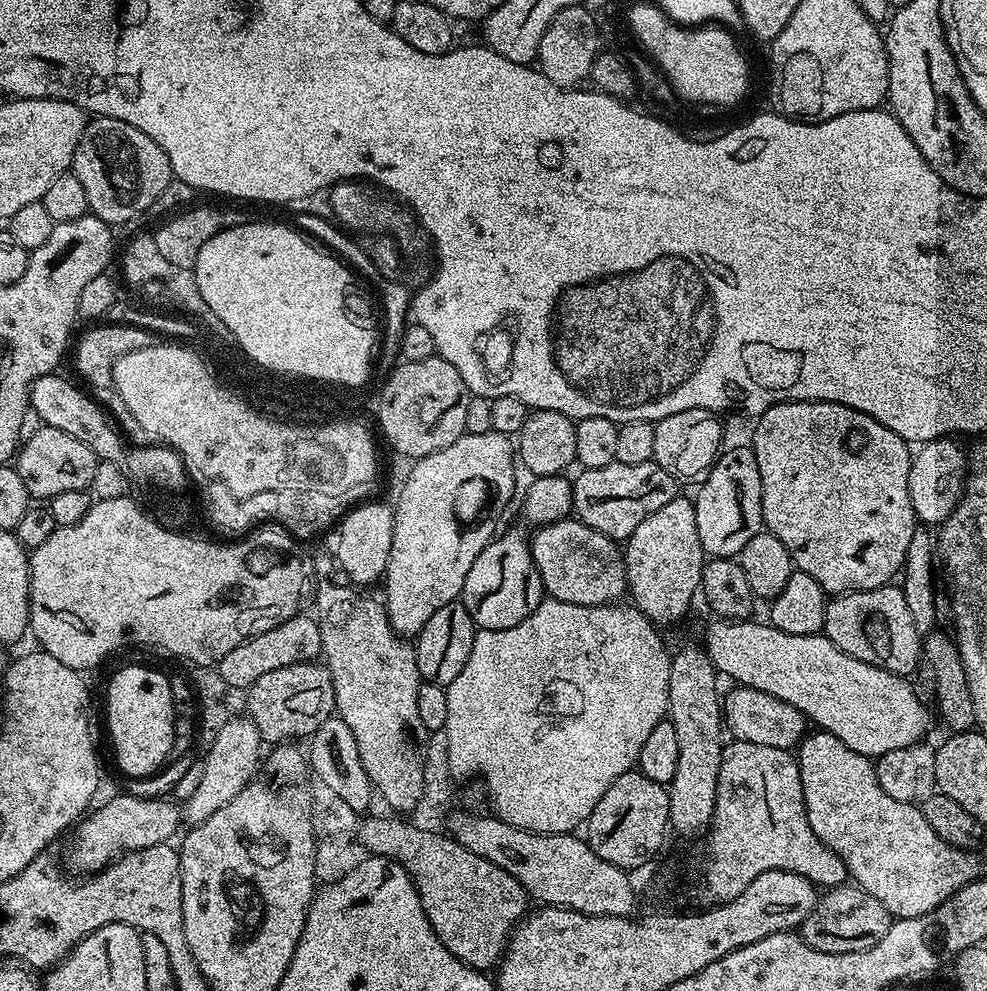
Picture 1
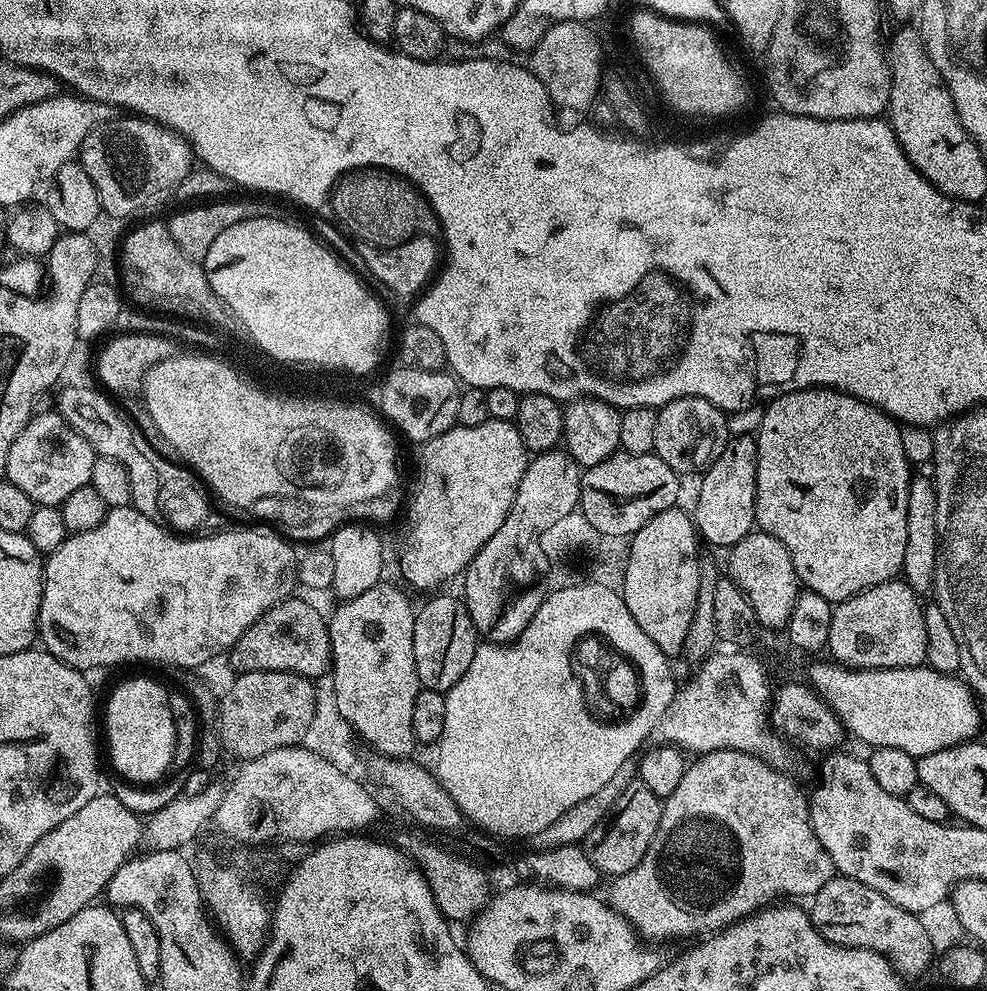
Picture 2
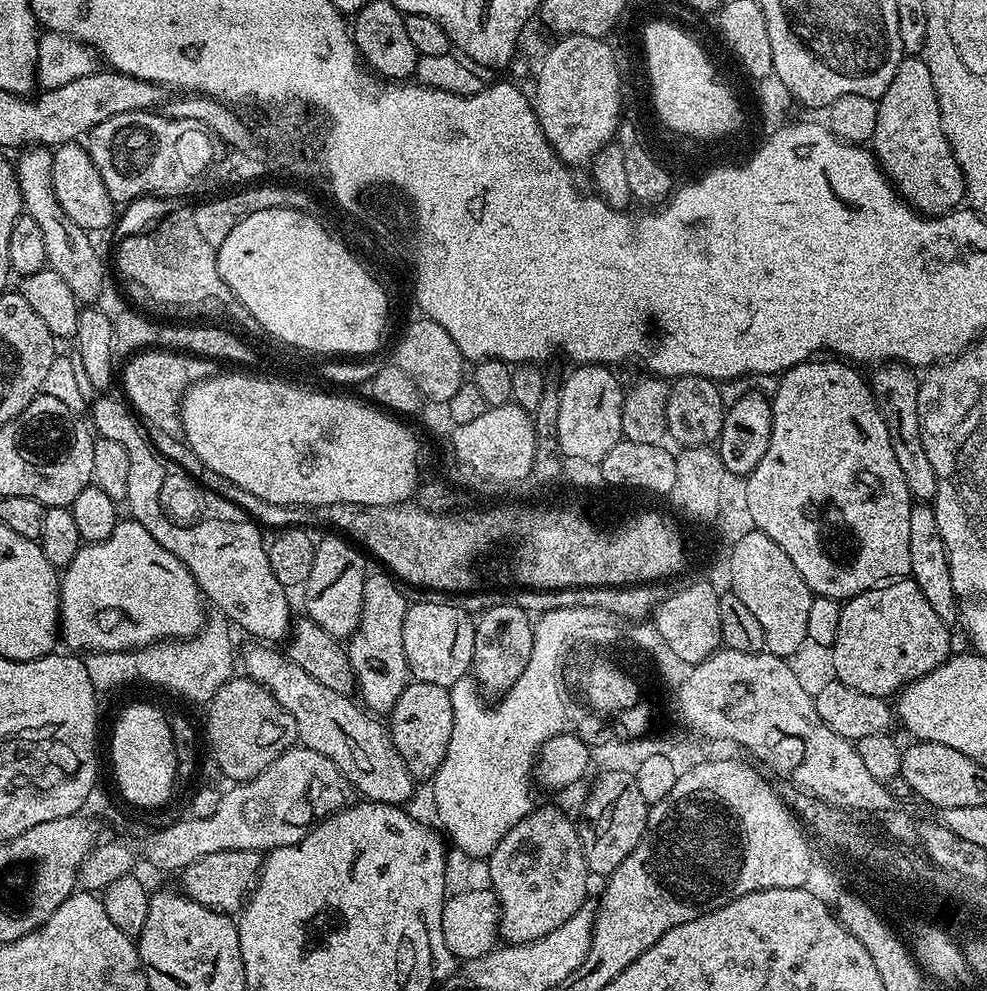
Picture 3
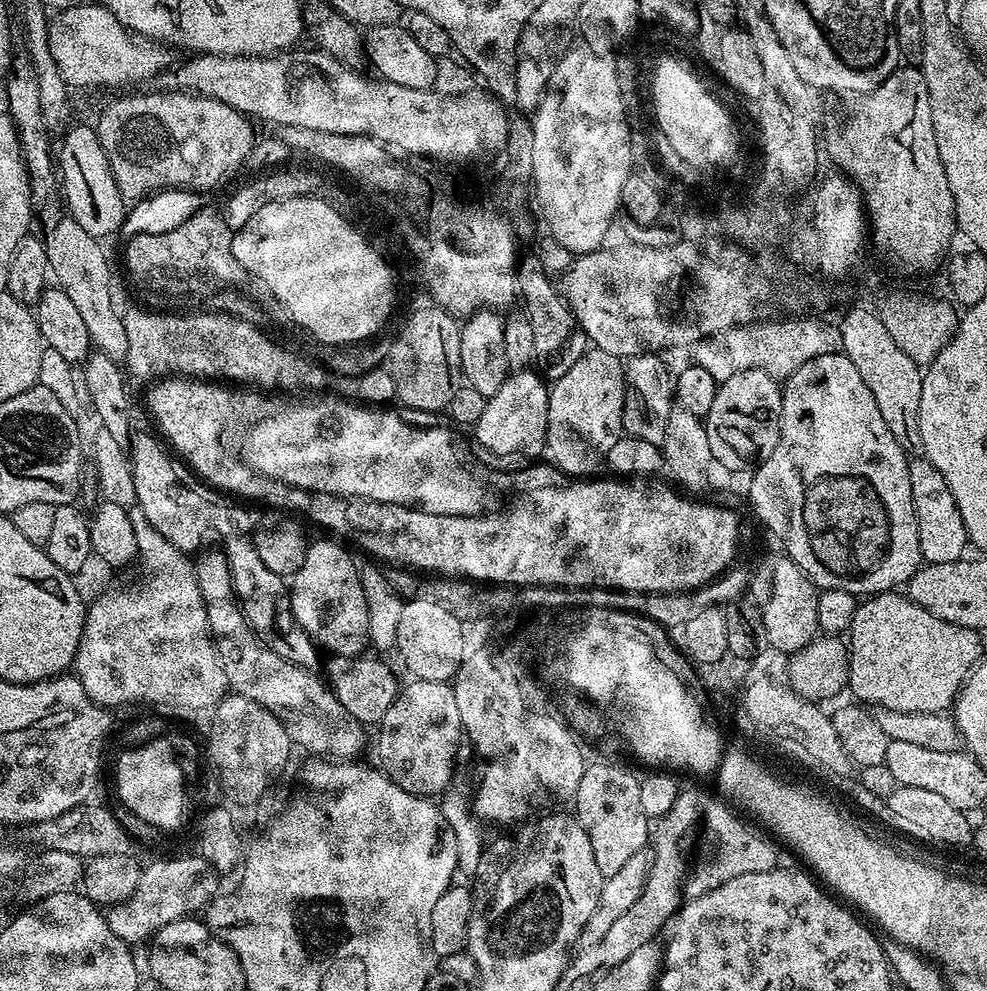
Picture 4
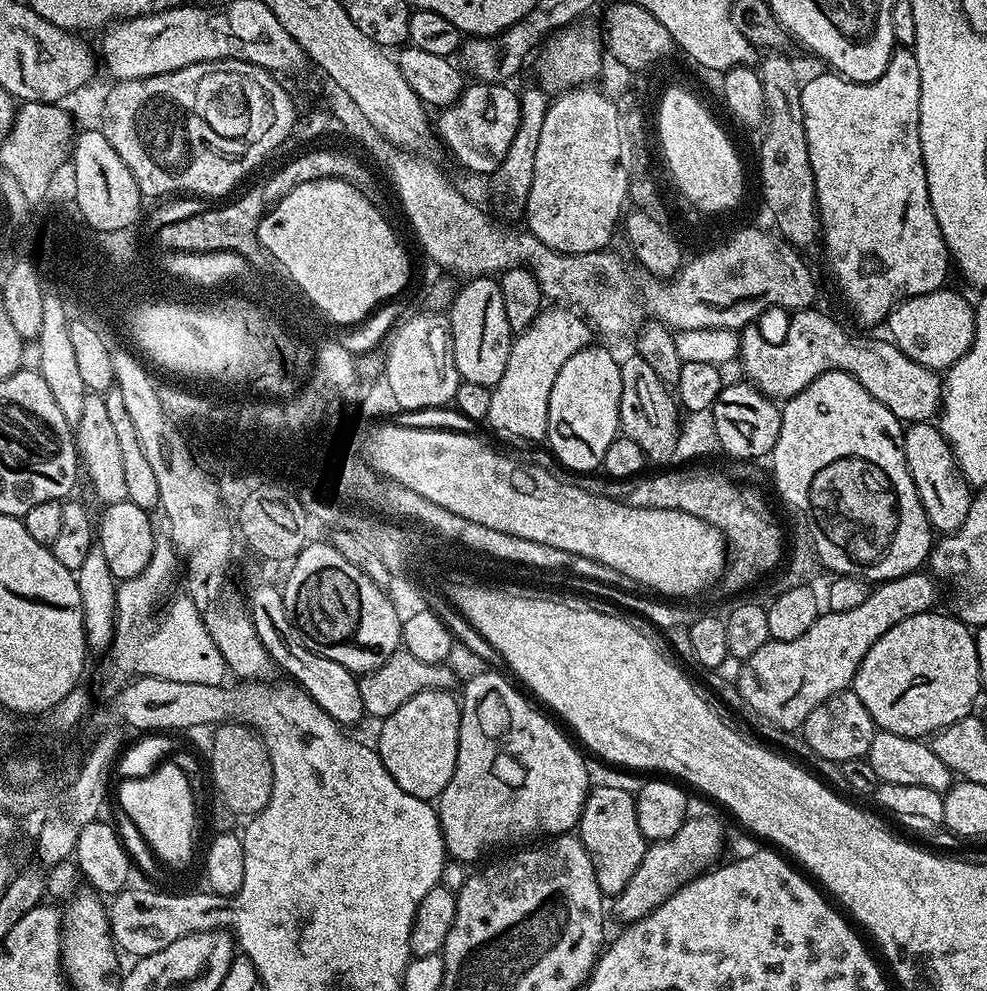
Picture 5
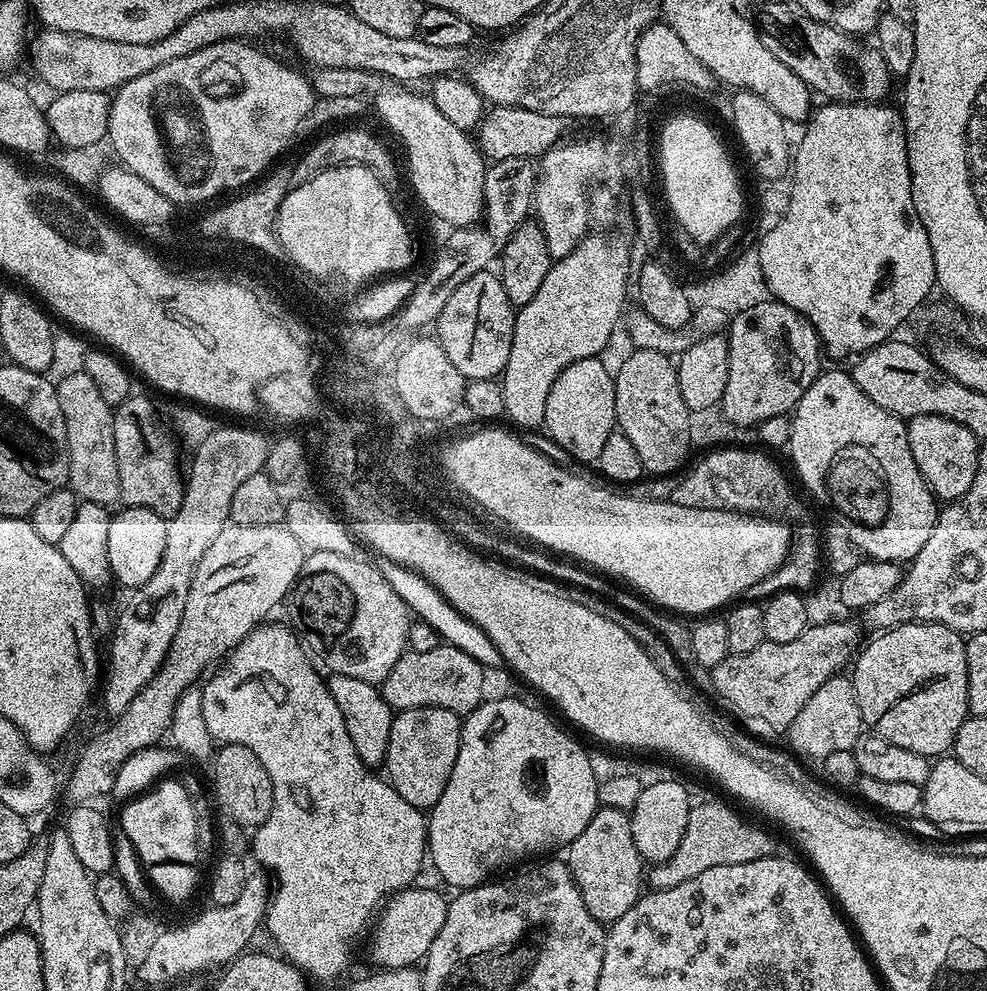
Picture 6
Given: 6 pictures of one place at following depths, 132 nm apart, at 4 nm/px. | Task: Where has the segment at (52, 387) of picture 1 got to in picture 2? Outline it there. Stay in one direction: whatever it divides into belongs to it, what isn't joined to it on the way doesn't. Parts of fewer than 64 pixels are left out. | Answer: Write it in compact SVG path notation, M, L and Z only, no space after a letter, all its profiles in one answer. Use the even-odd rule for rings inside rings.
M64 388L59 389L60 405L58 411L64 421L77 428L90 442L97 456L115 456L126 466L126 474L130 474L131 507L140 514L153 517L153 504L156 498L156 473L154 473L146 454L142 453L142 445L138 443L138 429L132 425L132 420L116 408L117 401L107 391L96 388Z

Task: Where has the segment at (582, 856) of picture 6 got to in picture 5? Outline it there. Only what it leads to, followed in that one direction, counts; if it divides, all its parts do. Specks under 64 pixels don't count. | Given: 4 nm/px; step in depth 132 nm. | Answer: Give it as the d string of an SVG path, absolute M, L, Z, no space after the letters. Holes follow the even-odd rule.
M616 784L593 787L580 815L578 835L582 846L586 846L586 854L590 854L590 862L594 862L594 874L605 897L614 898L626 890L626 882L634 878L634 870L638 870L638 862L642 862L642 854L649 846L642 830L638 830L635 795Z

